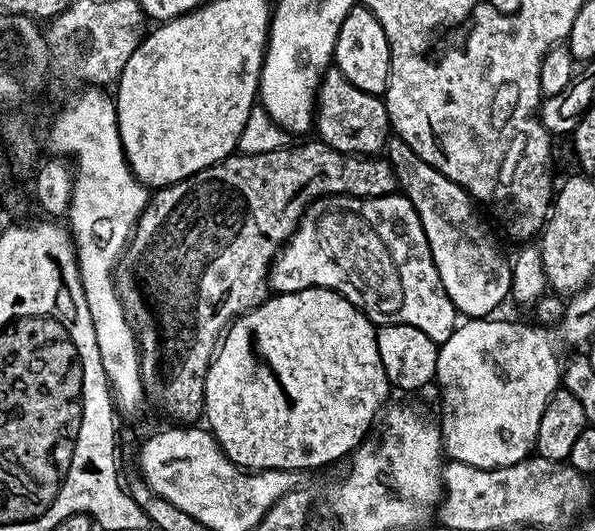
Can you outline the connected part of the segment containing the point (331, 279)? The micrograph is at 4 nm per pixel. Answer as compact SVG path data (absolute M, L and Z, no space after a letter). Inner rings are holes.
M405 194L318 197L308 205L298 227L283 244L281 252L274 257L268 284L275 293L330 288L357 304L358 309L375 325L416 326L424 330L424 334L428 334L428 338L432 338L432 342L437 345L443 344L456 327L456 313L440 282L440 274L436 274L432 250L428 250L428 238L424 234L424 226L420 226L420 214L416 214Z

